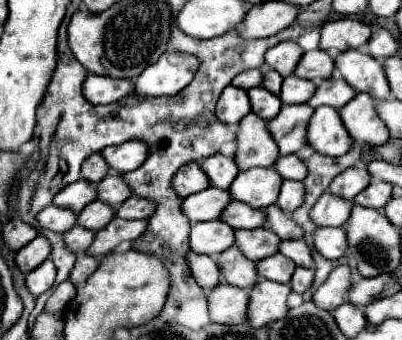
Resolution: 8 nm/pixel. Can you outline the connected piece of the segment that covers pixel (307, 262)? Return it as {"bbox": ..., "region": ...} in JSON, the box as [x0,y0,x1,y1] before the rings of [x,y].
{"bbox":[279,240,313,268],"region":[[[283,240],[279,246],[279,252],[287,258],[291,258],[297,266],[305,266],[311,268],[313,266],[313,258],[311,258],[311,250],[303,240]]]}

